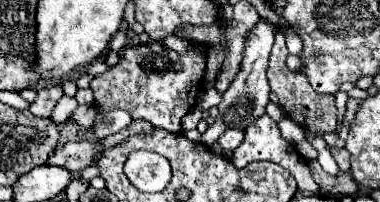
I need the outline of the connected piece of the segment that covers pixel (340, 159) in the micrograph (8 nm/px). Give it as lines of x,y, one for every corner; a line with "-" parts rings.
330,146
330,152
332,152
334,160
338,162
340,172
348,172
348,170
350,170
350,154
348,154
346,150
342,150
342,148
334,148
334,146

